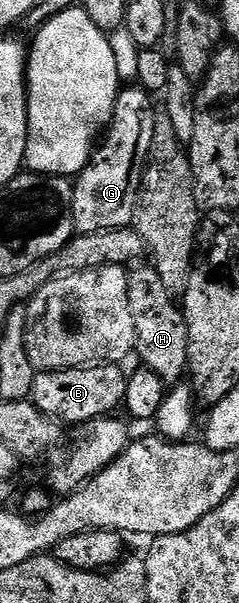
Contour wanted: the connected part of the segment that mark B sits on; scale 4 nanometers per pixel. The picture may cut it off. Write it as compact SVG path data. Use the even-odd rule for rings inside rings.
M94 363L89 367L76 369L47 369L35 372L34 382L29 400L44 415L53 417L59 423L67 426L81 427L87 421L105 417L115 412L114 408L121 406L126 400L125 372L121 373L114 363Z

